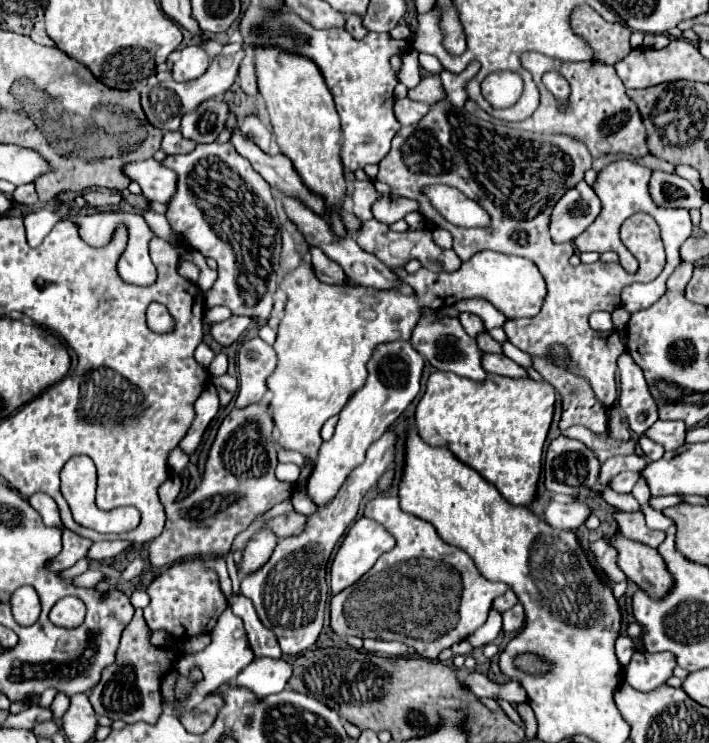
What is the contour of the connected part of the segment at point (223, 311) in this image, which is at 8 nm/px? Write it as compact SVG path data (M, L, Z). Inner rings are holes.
M219 306L219 308L211 308L211 310L207 310L203 322L205 322L207 326L211 326L213 322L223 322L223 320L227 320L229 316L231 316L231 310Z

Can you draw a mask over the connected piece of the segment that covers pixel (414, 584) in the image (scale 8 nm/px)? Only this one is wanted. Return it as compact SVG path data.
M377 496L365 506L365 516L383 524L397 540L393 552L385 552L377 564L361 576L353 586L331 598L331 628L339 636L359 636L375 640L399 640L407 646L413 646L419 656L427 660L437 660L437 656L471 636L481 628L489 616L491 604L497 596L505 594L509 586L505 582L491 582L479 574L475 562L467 552L457 546L449 546L437 536L437 530L411 514L405 514L399 508L399 498L395 496Z

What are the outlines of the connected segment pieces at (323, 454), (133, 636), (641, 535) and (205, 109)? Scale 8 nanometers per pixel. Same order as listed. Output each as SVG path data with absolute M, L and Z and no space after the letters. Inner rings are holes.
M391 342L375 348L367 364L369 376L365 386L361 388L361 392L355 392L355 396L347 402L347 408L343 408L343 412L339 414L339 424L333 438L329 442L323 442L319 448L319 458L307 486L307 496L317 508L327 506L337 496L351 470L363 464L367 448L377 442L385 434L389 424L415 400L421 390L419 382L423 364L423 356L411 346L411 342Z
M135 610L133 620L121 634L121 644L117 648L117 658L111 666L101 672L101 680L89 692L89 700L99 716L107 716L111 720L123 722L147 722L155 724L161 716L161 678L173 670L177 660L175 650L161 650L149 644L151 632L147 632L147 624L143 618L143 610Z
M613 512L613 520L619 526L619 532L631 540L637 540L641 544L647 544L651 548L659 548L659 544L665 540L665 532L657 532L651 530L645 524L645 514L643 512L633 512L633 514L625 514L625 512Z
M207 100L199 104L193 112L183 116L181 134L195 144L213 144L221 130L225 128L225 120L229 114L229 106L225 102Z

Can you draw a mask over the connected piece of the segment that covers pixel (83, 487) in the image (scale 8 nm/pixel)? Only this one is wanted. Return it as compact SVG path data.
M75 456L69 460L69 464L63 466L63 472L60 474L63 498L67 500L73 520L81 526L87 526L101 534L123 534L139 526L141 514L137 508L115 508L113 511L103 511L97 508L95 503L97 472L96 467L87 456Z

